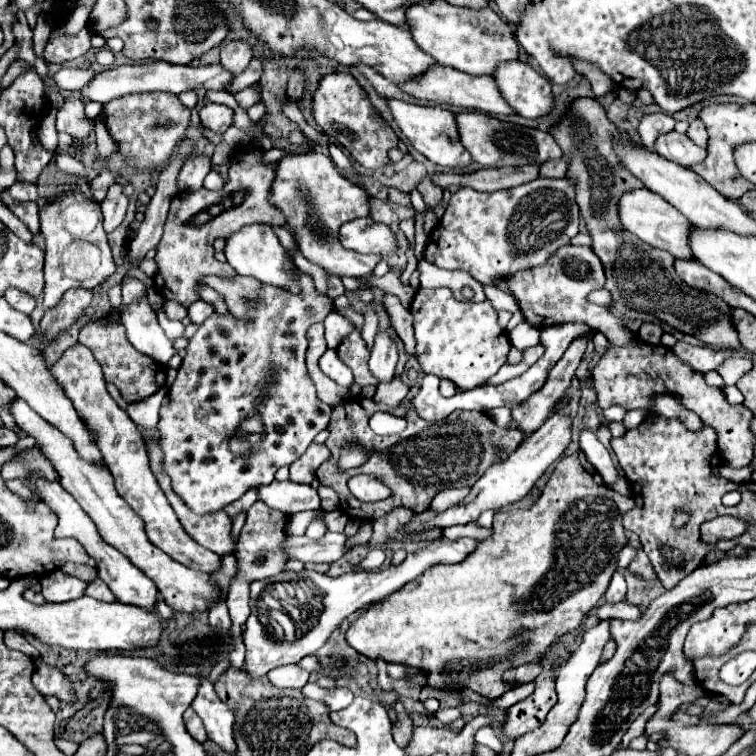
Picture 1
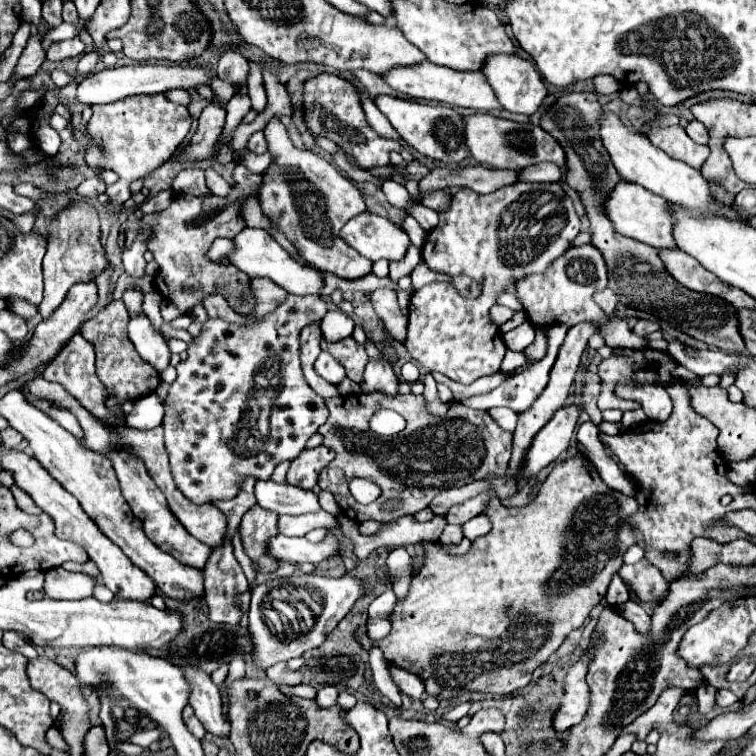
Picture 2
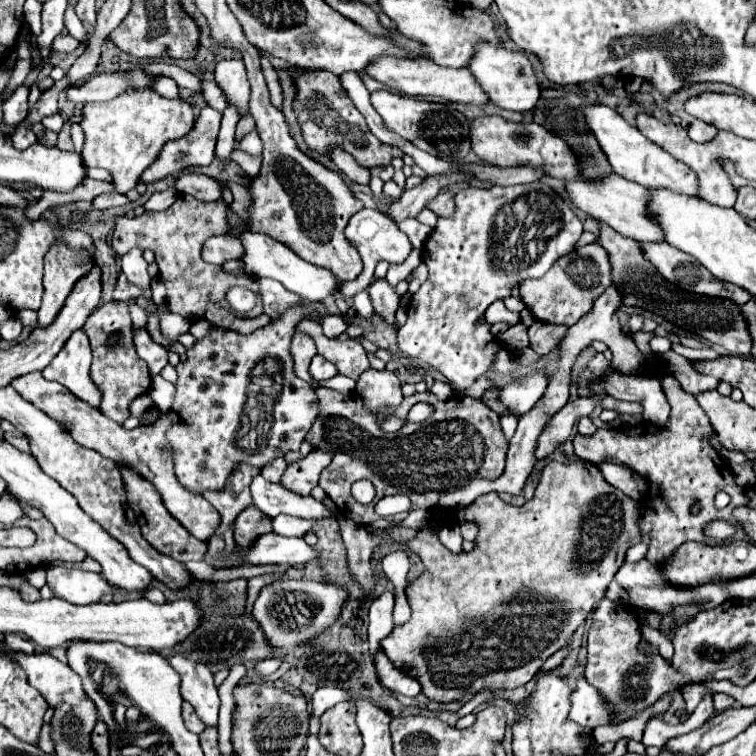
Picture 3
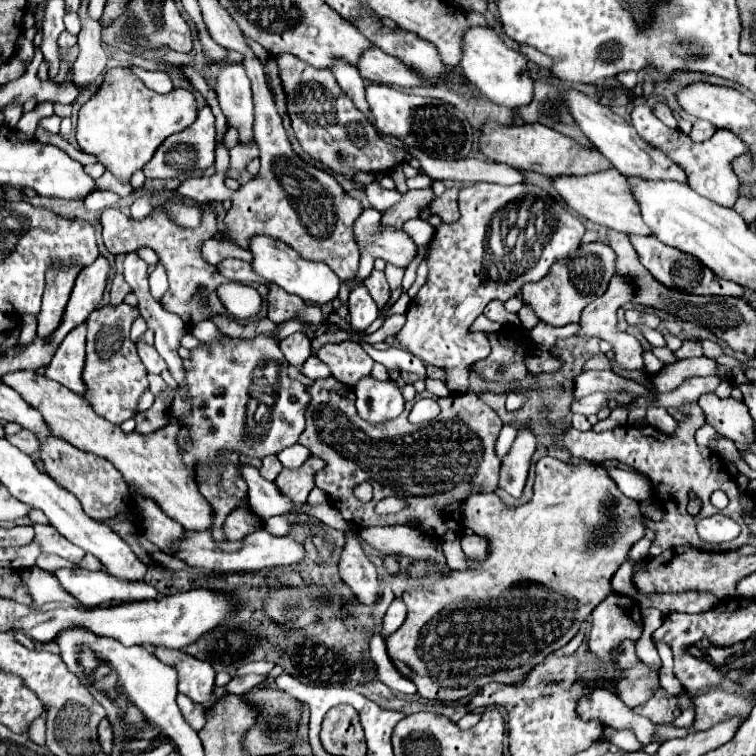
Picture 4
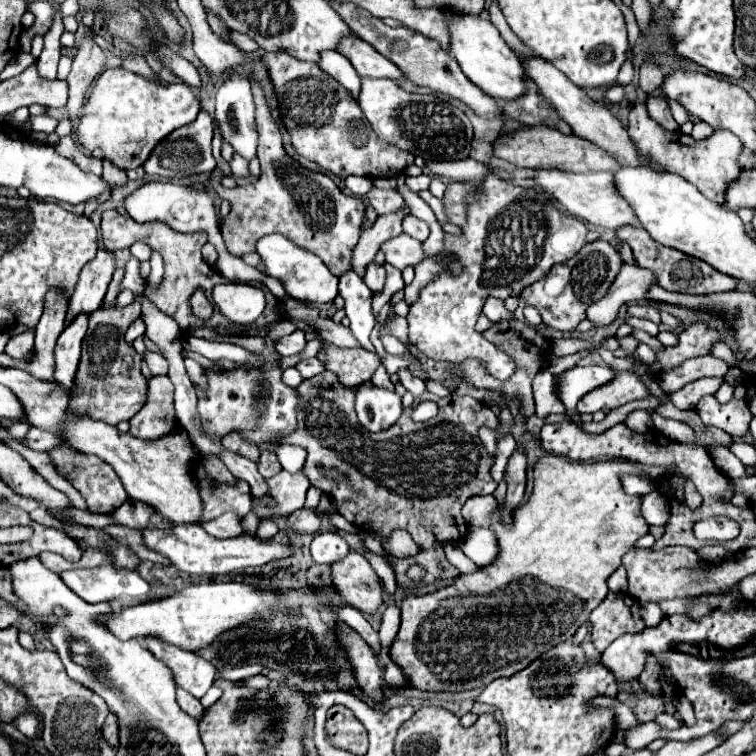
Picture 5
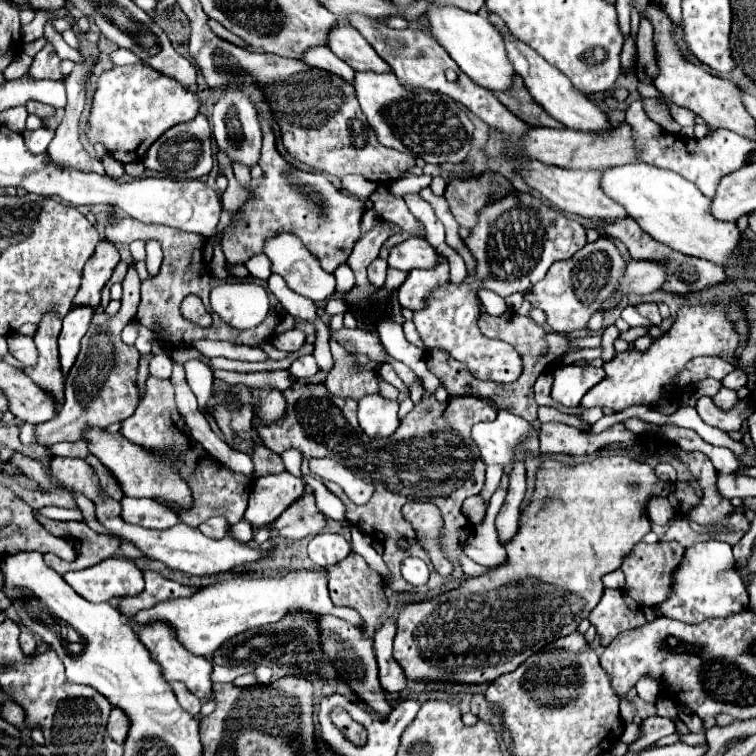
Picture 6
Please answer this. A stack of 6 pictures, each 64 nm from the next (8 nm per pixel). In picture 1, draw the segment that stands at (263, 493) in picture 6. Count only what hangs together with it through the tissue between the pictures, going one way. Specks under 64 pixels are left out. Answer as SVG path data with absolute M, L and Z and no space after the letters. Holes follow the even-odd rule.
M310 444L308 450L290 464L290 480L292 482L302 482L302 484L312 484L316 478L318 466L330 458L330 450L324 444Z

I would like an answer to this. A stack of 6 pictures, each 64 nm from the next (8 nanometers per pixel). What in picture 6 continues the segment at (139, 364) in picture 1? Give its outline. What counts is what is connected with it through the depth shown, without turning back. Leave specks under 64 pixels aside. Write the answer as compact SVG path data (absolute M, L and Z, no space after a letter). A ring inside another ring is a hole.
M132 262L122 282L122 306L116 316L108 318L106 314L96 312L92 318L90 330L82 340L80 354L66 376L66 402L60 414L56 416L56 420L48 420L48 424L36 426L36 438L40 444L48 446L62 440L74 442L80 440L80 432L84 432L84 428L106 428L134 414L140 402L140 394L136 390L136 368L140 352L132 346L126 346L120 340L120 332L136 316L138 302L140 278L136 272L136 262Z

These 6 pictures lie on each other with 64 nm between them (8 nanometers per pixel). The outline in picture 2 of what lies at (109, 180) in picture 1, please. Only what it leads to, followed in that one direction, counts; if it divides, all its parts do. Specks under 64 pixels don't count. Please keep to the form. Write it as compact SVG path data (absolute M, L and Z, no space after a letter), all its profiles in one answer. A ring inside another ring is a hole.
M88 178L88 180L84 180L76 190L74 190L80 198L96 198L98 194L102 194L102 192L106 192L106 184L100 180L100 178Z

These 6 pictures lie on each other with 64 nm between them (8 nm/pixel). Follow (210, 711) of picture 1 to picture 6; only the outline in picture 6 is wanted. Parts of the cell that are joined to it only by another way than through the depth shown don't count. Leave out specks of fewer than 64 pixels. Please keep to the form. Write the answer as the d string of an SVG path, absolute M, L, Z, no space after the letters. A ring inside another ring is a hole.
M156 620L156 624L146 624L144 628L136 628L136 624L134 624L134 632L140 638L140 642L148 648L150 656L160 664L166 680L184 682L188 686L188 690L192 694L196 694L200 700L212 698L212 682L210 682L212 664L206 658L200 658L200 656L188 652L184 646L180 646L180 640L176 640L176 636L172 636L172 628L166 628L166 626L168 624L160 624L158 620Z

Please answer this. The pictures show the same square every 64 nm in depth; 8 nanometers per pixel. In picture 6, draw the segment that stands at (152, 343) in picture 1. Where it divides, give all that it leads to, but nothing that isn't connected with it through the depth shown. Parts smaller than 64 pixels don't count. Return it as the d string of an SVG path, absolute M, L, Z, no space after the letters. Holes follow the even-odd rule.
M156 354L150 360L150 374L154 378L170 378L172 376L172 358L168 354Z

